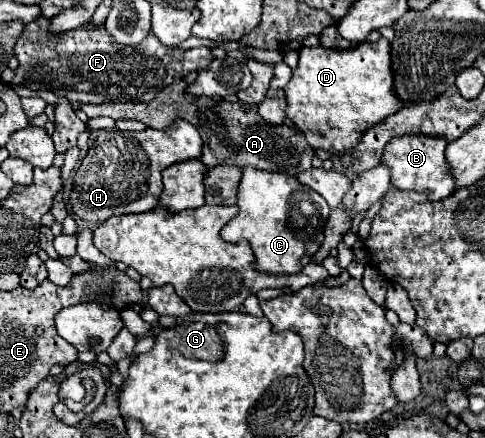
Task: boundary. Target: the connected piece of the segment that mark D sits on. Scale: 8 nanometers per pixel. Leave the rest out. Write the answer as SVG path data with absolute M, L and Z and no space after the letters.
M385 38L377 42L363 42L351 50L327 50L323 46L301 48L299 52L299 66L293 70L293 78L283 88L287 96L287 116L295 122L295 126L305 134L307 142L313 148L327 150L333 162L339 162L345 154L353 154L359 138L373 128L375 124L383 122L387 116L401 110L399 98L395 98L393 74L391 74L391 44Z

